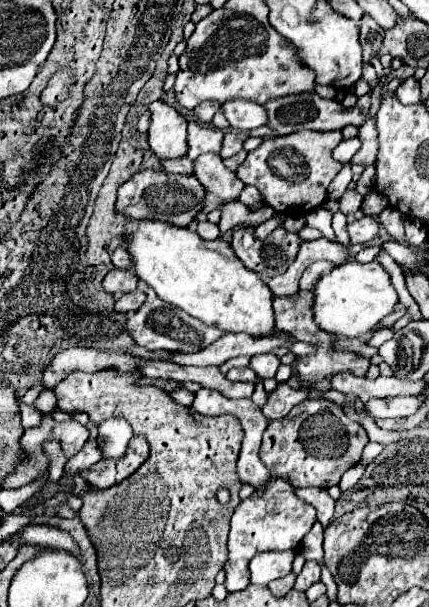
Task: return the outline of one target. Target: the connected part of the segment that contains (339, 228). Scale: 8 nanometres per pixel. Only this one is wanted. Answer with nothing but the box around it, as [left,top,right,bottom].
[332,211,350,246]

